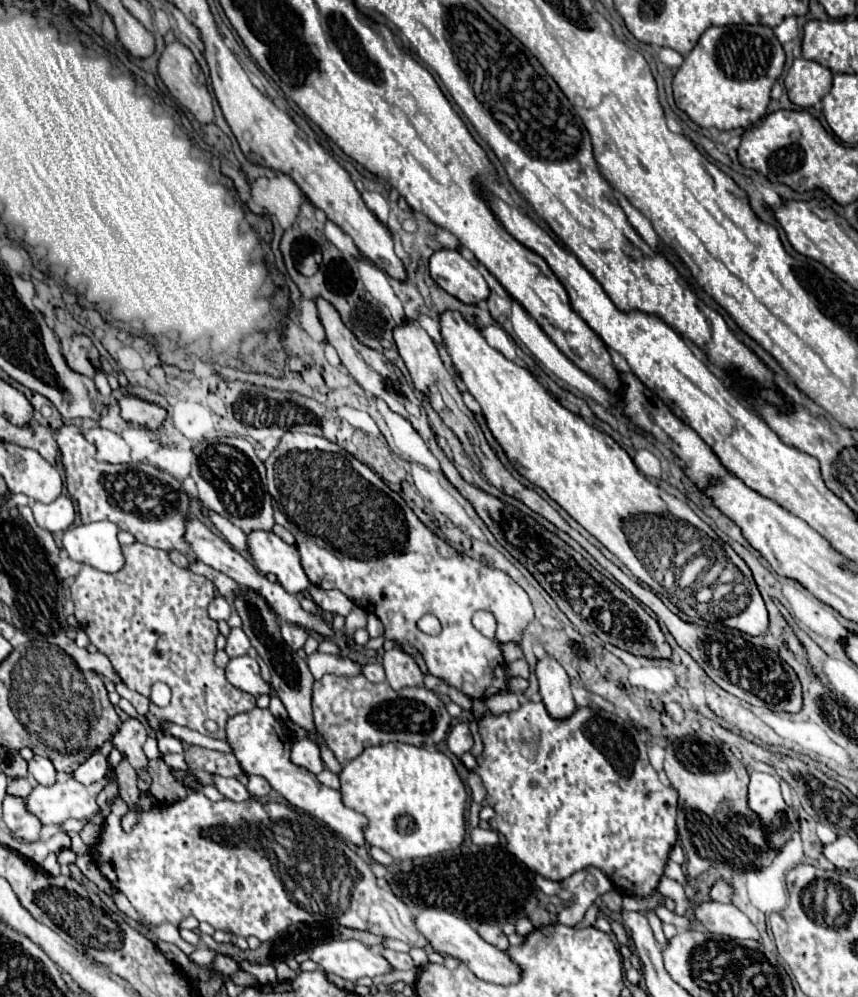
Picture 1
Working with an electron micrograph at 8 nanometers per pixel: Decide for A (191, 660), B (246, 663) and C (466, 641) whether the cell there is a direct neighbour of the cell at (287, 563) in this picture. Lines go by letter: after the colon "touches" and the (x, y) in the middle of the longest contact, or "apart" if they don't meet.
A: apart
B: apart
C: touches (301, 565)

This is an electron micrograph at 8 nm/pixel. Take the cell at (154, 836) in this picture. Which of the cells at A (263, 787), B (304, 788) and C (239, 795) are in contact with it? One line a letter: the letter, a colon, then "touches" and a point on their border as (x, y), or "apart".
A: touches (257, 798)
B: touches (320, 822)
C: touches (237, 801)

